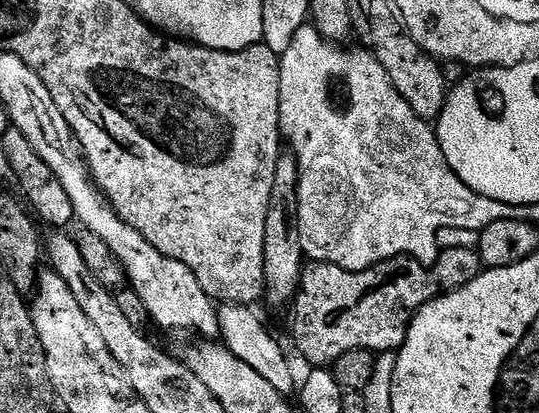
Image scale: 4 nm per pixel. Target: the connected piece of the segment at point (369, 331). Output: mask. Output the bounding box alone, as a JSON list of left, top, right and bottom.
[292,248,483,366]

